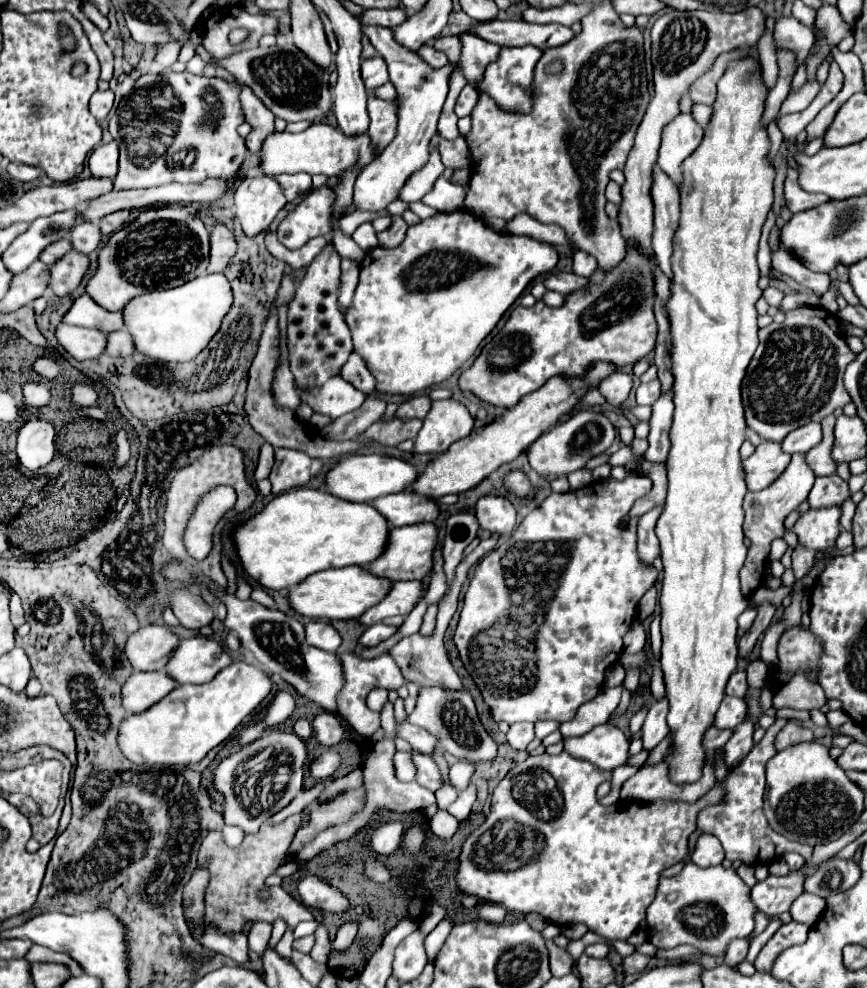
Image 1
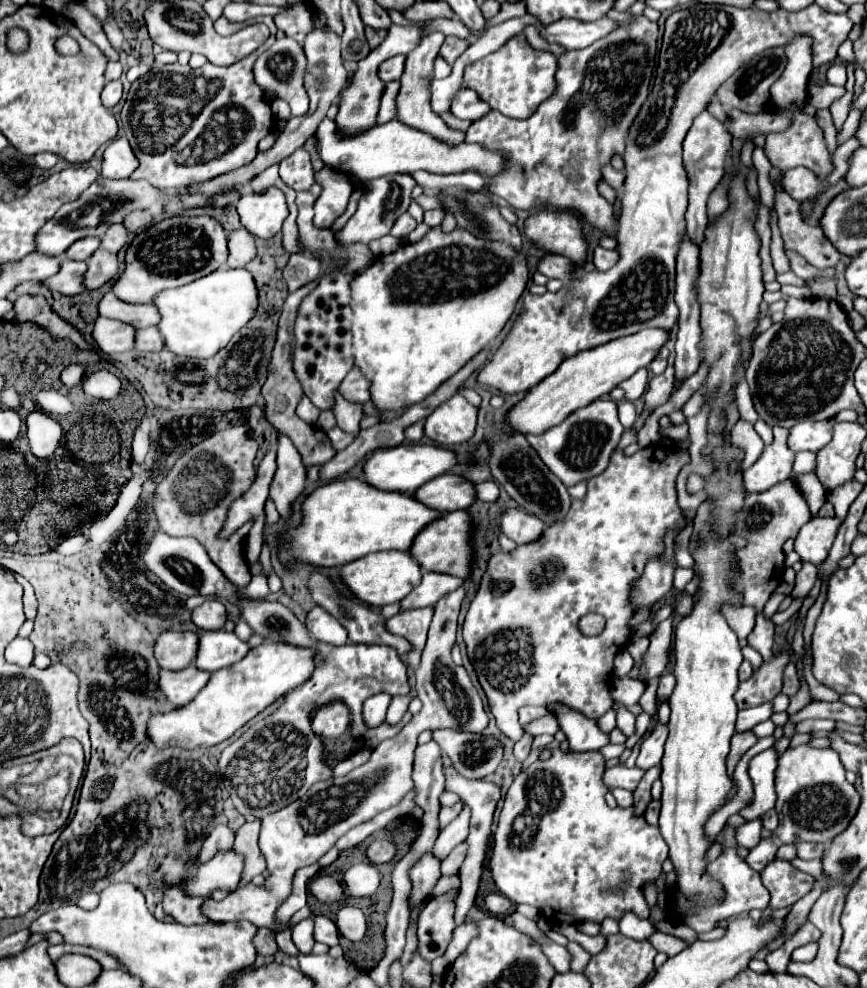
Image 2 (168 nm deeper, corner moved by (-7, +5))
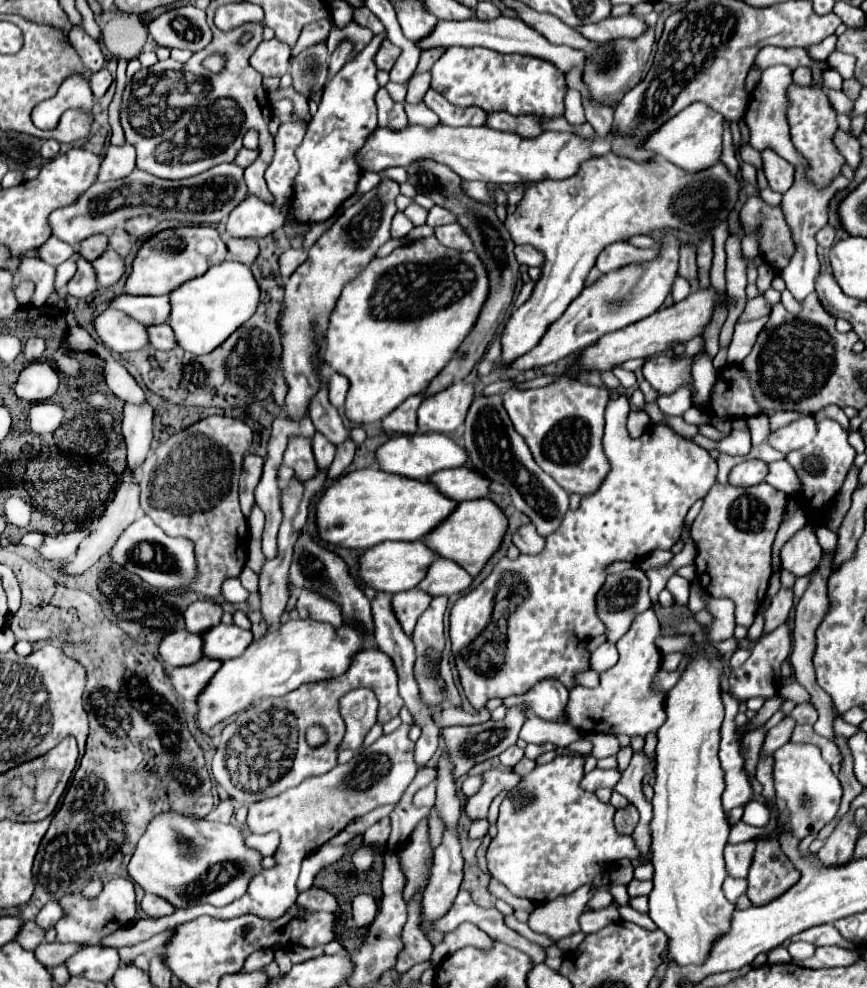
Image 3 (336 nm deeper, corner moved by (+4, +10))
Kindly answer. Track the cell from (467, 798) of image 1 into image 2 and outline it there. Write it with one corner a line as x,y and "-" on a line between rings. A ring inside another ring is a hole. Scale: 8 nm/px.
465,805
463,811
459,813
459,817
439,833
437,843
433,847
435,857
445,859
455,845
459,845
459,843
463,843
467,839
467,835
469,835
469,817
471,817
471,813
469,813
469,807

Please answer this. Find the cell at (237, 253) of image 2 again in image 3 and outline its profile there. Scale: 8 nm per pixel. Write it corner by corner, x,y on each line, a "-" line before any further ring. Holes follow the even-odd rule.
230,238
226,242
228,246
228,256
236,262
242,264
252,264
258,256
258,244
256,240
248,240
248,238

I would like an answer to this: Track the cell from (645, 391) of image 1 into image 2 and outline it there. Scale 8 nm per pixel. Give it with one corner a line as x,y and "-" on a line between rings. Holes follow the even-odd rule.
669,363
667,369
661,375
651,377
647,393
645,393
645,407
659,407
659,405
663,405
669,399
671,391
673,391
673,381
675,381
675,369

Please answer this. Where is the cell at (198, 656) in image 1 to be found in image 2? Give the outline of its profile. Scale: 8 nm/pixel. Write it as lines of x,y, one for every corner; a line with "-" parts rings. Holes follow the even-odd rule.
209,631
199,637
199,653
195,667
203,671
219,671
243,659
249,653
249,643
241,641
231,631

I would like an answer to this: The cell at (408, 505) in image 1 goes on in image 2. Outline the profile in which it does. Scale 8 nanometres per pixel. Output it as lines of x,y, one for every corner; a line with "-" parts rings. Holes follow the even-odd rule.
445,473
419,487
415,499
425,503
427,507
447,513
471,507
477,501
477,495
475,495
475,483
471,483
463,475

